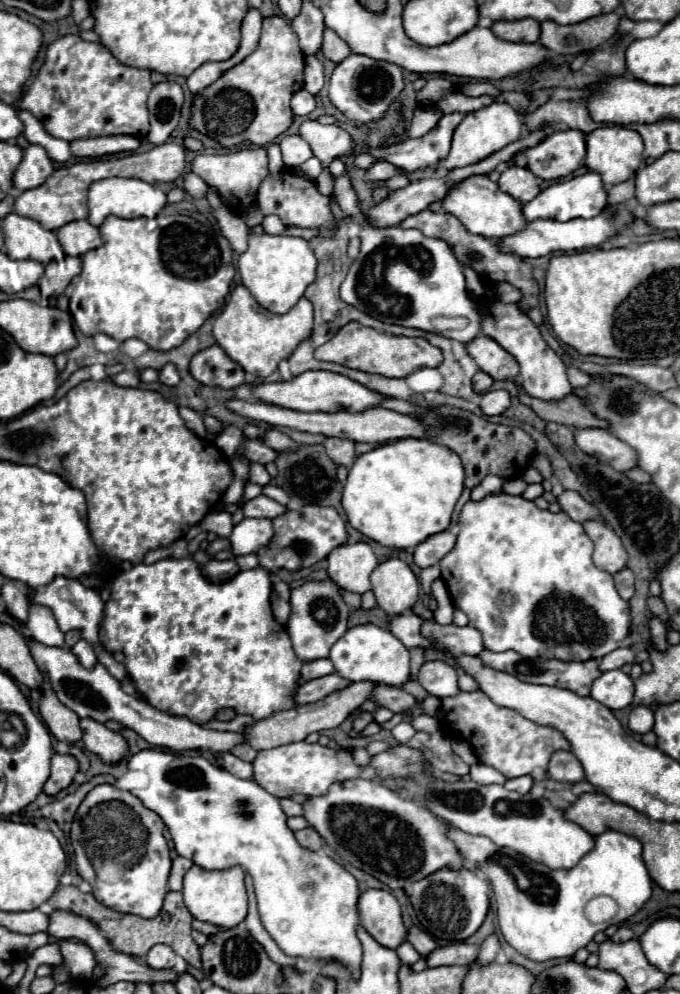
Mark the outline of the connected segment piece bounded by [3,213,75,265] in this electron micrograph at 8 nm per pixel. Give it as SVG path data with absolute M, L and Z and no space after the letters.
M9 213L3 219L3 233L5 233L5 249L11 259L35 259L35 261L47 265L49 261L61 261L61 259L65 259L65 256L75 257L75 255L63 253L59 239L57 239L57 230L49 231L41 223L21 217L17 213Z

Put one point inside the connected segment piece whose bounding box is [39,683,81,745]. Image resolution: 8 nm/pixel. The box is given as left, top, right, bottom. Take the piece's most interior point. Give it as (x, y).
(62, 722)

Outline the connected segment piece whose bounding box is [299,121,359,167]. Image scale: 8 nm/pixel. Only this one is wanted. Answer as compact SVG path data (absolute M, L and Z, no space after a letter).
M305 121L299 129L299 135L311 145L313 155L321 161L323 167L329 167L335 157L359 151L359 147L353 145L349 133L337 125L321 125L317 121Z

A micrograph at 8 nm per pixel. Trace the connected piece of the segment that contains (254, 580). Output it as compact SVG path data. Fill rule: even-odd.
M185 557L185 559L163 559L163 561L157 561L157 563L147 565L147 567L143 567L143 565L145 563L133 565L129 571L121 571L113 579L111 599L105 603L105 613L103 613L103 619L101 619L101 625L99 625L99 637L101 637L101 643L107 651L111 649L111 653L123 653L125 655L125 669L129 671L129 677L133 679L137 689L145 695L149 705L153 705L155 709L165 711L169 715L183 715L193 723L205 723L205 721L213 719L219 709L225 709L225 707L231 707L237 713L251 715L253 719L265 719L267 715L271 715L275 711L295 707L293 693L299 687L297 679L299 679L299 673L301 673L301 663L299 663L299 659L297 659L297 655L291 647L291 639L287 635L287 629L281 623L277 623L273 613L271 613L269 571L257 567L257 569L251 569L251 571L239 571L233 579L229 579L225 583L211 583L201 575L199 565L189 557ZM189 693L197 695L193 705L185 703L185 695L189 695Z

